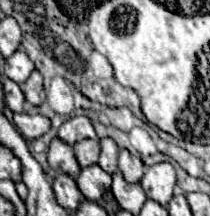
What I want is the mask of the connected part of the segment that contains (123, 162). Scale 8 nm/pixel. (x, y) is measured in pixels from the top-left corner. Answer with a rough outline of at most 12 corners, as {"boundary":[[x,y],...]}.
{"boundary":[[120,150],[118,168],[124,180],[138,184],[144,164],[128,150]]}

